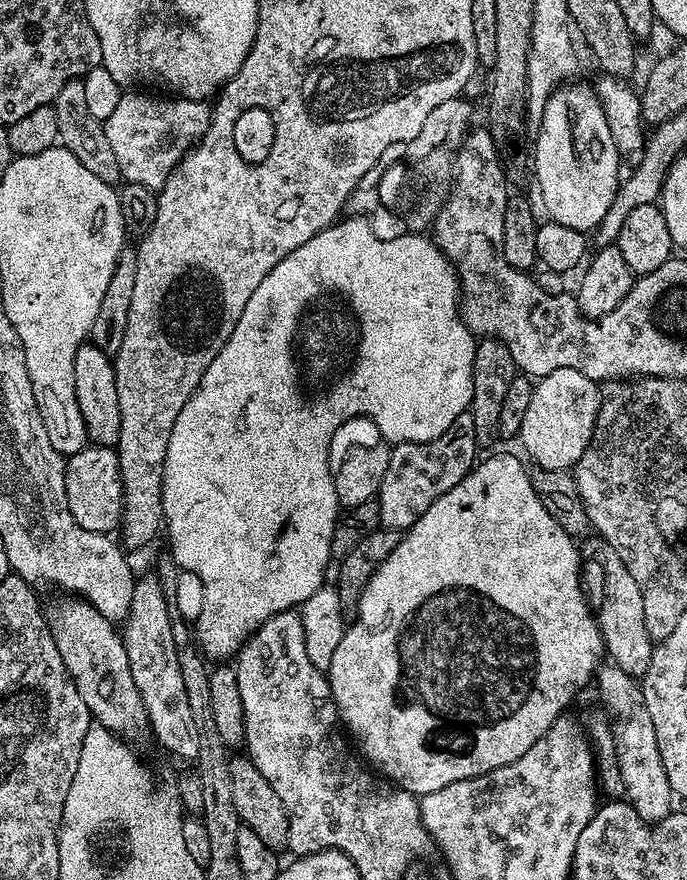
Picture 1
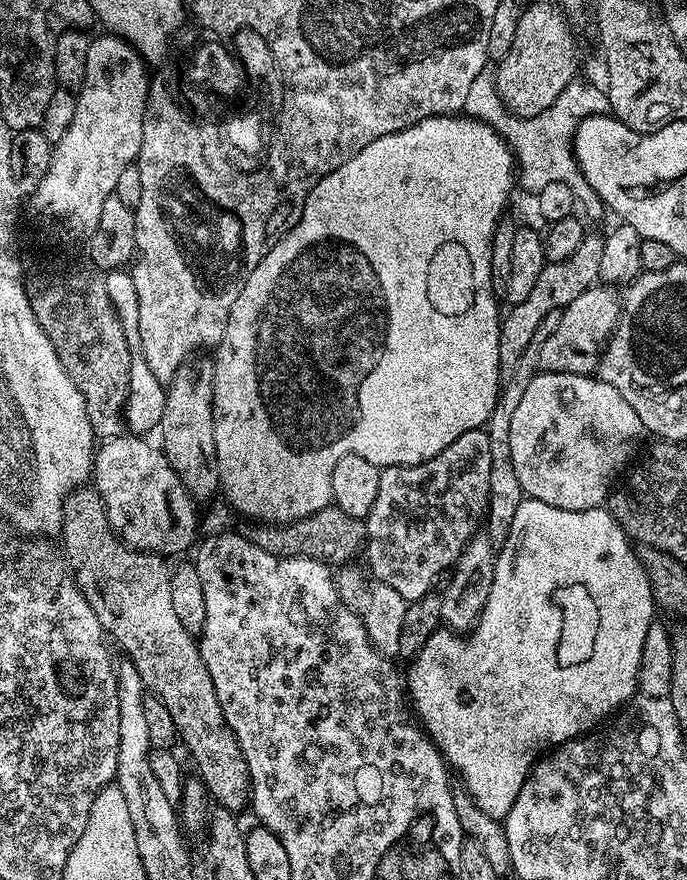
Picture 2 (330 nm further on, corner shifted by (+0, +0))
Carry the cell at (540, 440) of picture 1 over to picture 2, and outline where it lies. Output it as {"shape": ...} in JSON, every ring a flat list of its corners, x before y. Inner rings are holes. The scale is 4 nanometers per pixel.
{"shape":[[548,370,537,373,537,376,531,380,525,393,522,394,521,404,514,410,514,415,510,422,510,454,513,459,514,470,517,471,518,482,529,499,546,502,547,505,558,506,559,509,586,510,601,507,607,501,614,486,612,482,621,471,622,474,631,465,630,460,633,458,636,448,641,438,644,438,644,435,644,427,641,419,638,418,638,414,634,413,633,408,622,398,622,394,614,389,614,386,610,386,609,383,599,377,585,373]]}

